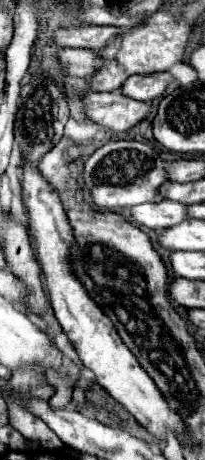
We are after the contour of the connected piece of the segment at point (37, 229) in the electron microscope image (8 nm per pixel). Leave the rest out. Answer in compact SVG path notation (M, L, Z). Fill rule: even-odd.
M22 162L22 168L24 168L24 200L28 204L28 214L30 214L32 246L36 250L36 258L44 270L44 276L48 282L48 292L50 292L50 304L52 304L54 314L62 326L62 332L72 342L82 364L94 372L96 382L114 400L118 400L136 418L136 422L140 426L144 426L158 440L166 440L168 434L174 434L178 440L186 440L188 430L186 430L182 418L174 410L170 410L166 398L162 396L162 392L158 390L154 380L146 374L146 370L140 366L136 356L120 340L118 332L114 330L114 324L96 306L96 302L88 298L84 286L72 274L70 264L68 264L72 232L70 232L70 224L66 220L64 208L60 204L58 192L50 190L50 184L46 184L44 176L38 170L30 168L30 162Z

